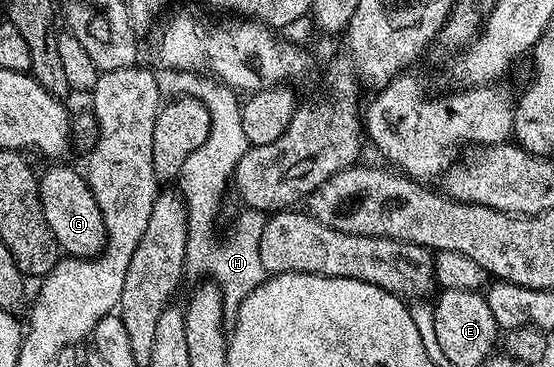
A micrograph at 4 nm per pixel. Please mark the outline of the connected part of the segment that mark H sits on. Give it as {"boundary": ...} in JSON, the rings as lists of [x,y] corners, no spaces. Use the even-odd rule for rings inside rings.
{"boundary":[[[163,69],[158,72],[159,90],[167,97],[191,96],[199,99],[209,109],[211,118],[211,128],[209,137],[205,139],[205,145],[189,155],[189,161],[181,169],[177,180],[177,190],[183,197],[183,204],[187,206],[187,248],[185,249],[186,274],[203,275],[210,282],[218,283],[219,292],[223,294],[224,316],[234,317],[239,312],[243,298],[249,293],[253,293],[255,287],[259,287],[263,280],[268,278],[267,270],[261,265],[261,229],[265,222],[264,212],[250,209],[240,210],[239,220],[231,227],[231,232],[223,240],[215,239],[215,222],[219,219],[219,206],[223,203],[223,194],[227,187],[232,186],[235,170],[241,161],[241,157],[249,146],[245,137],[245,129],[241,129],[241,106],[240,98],[230,87],[224,86],[218,79],[212,79],[205,75],[200,75],[198,71],[173,71]]]}

